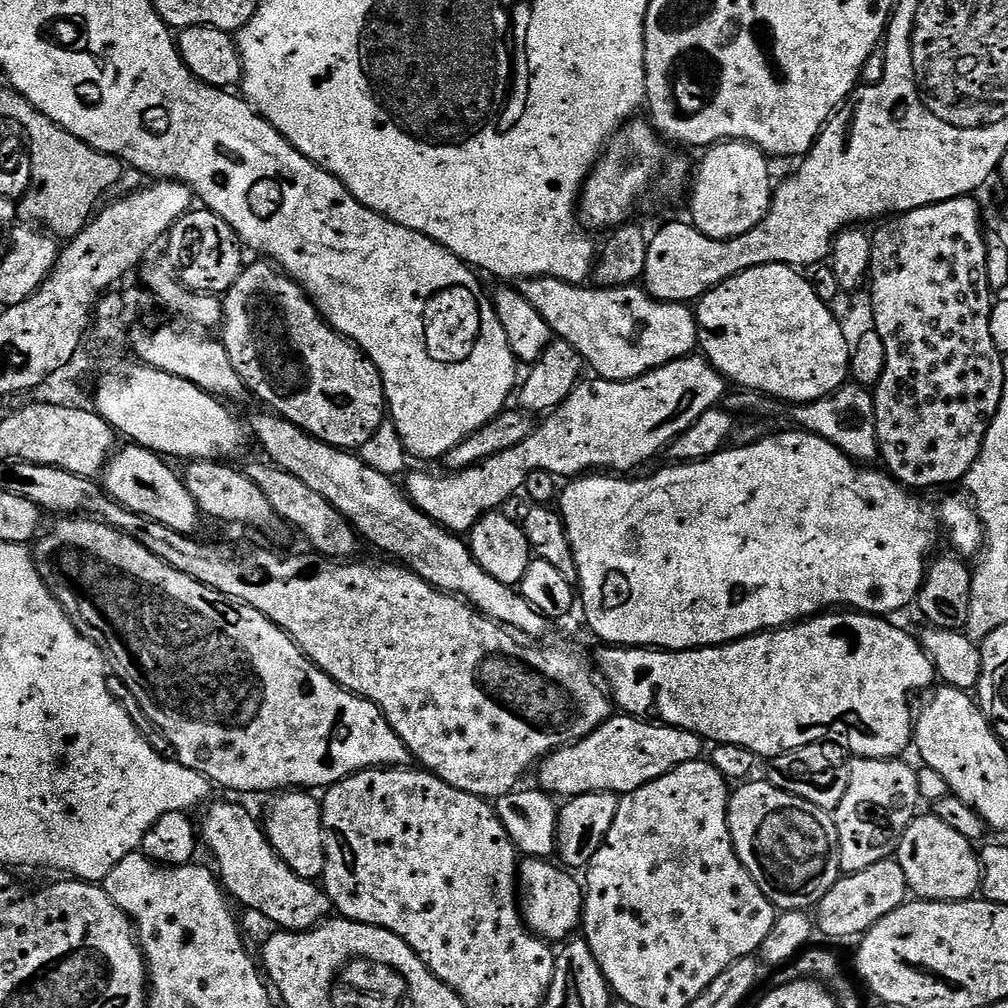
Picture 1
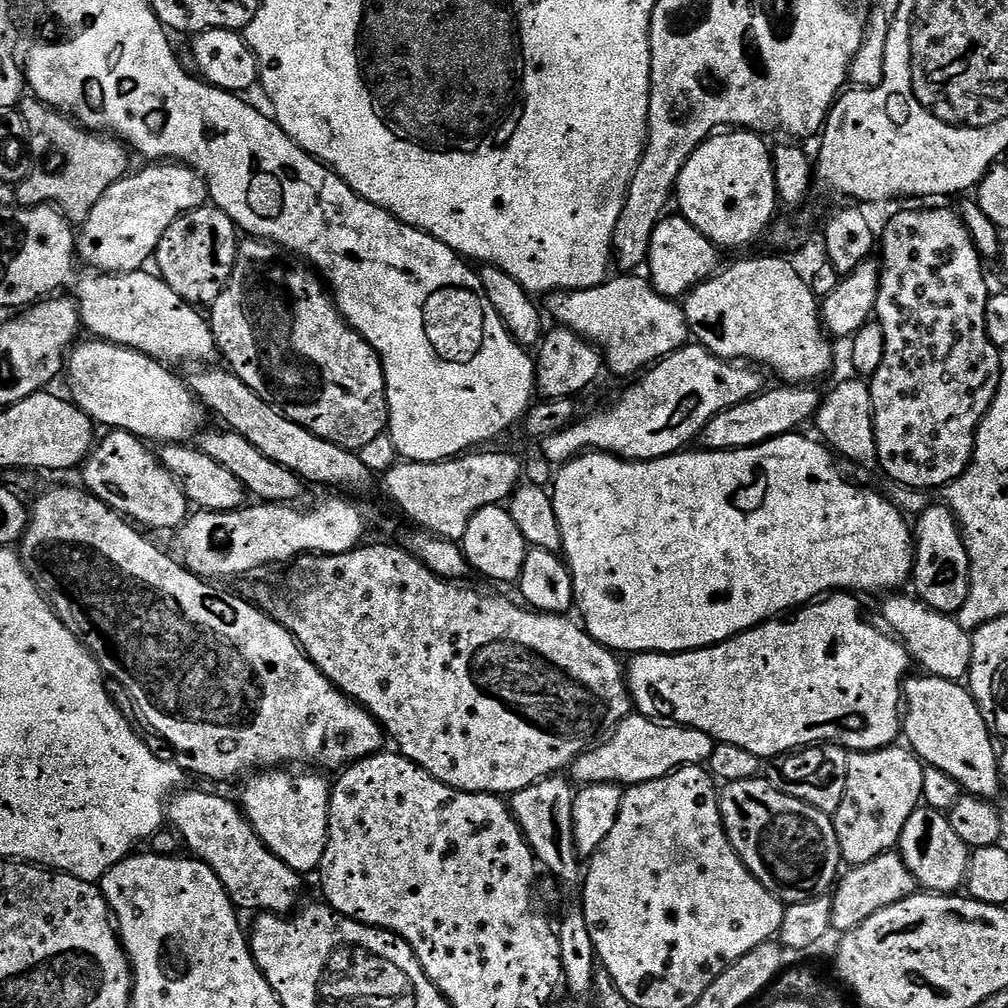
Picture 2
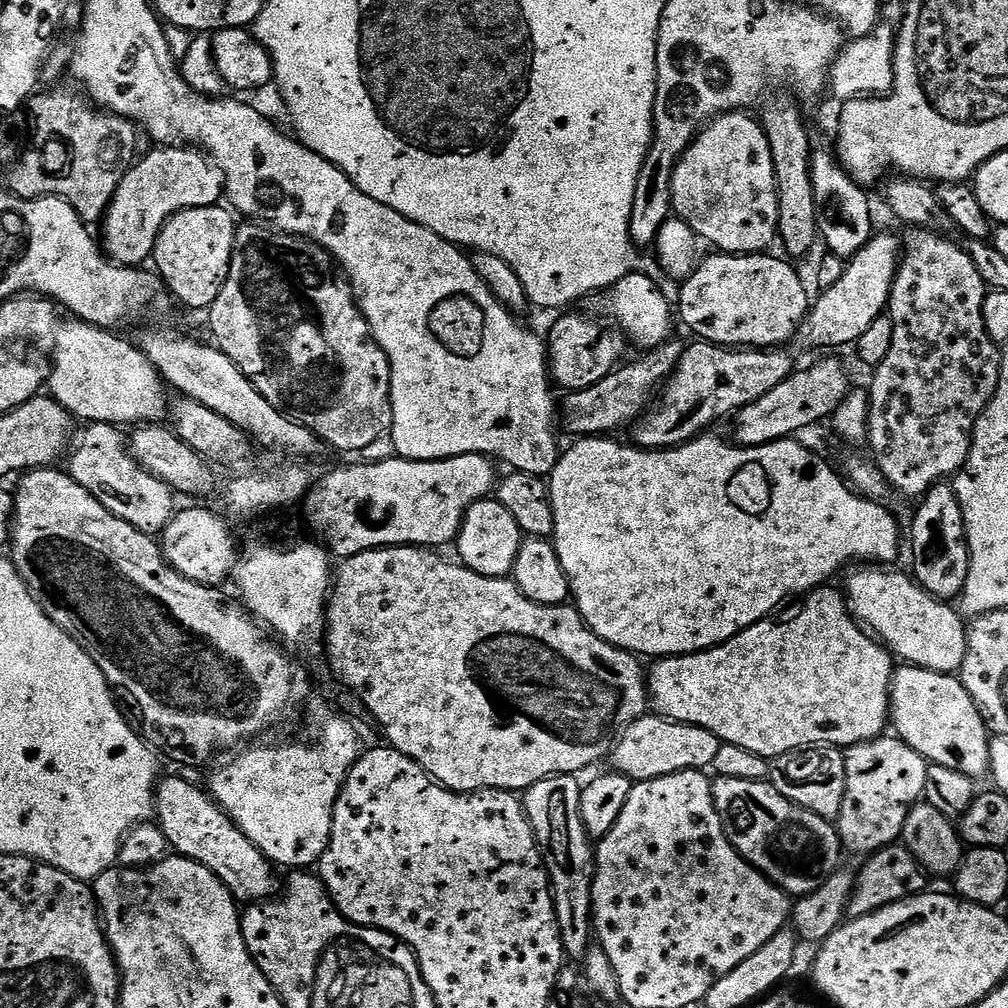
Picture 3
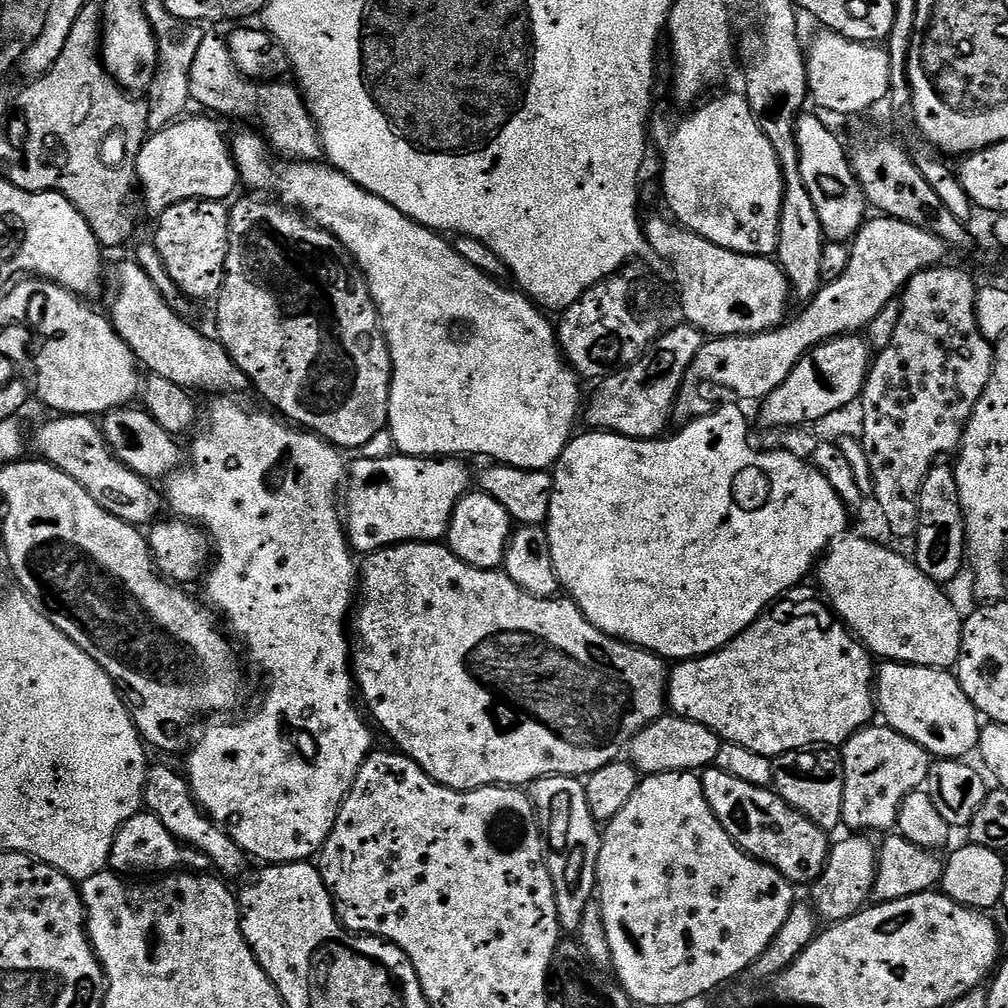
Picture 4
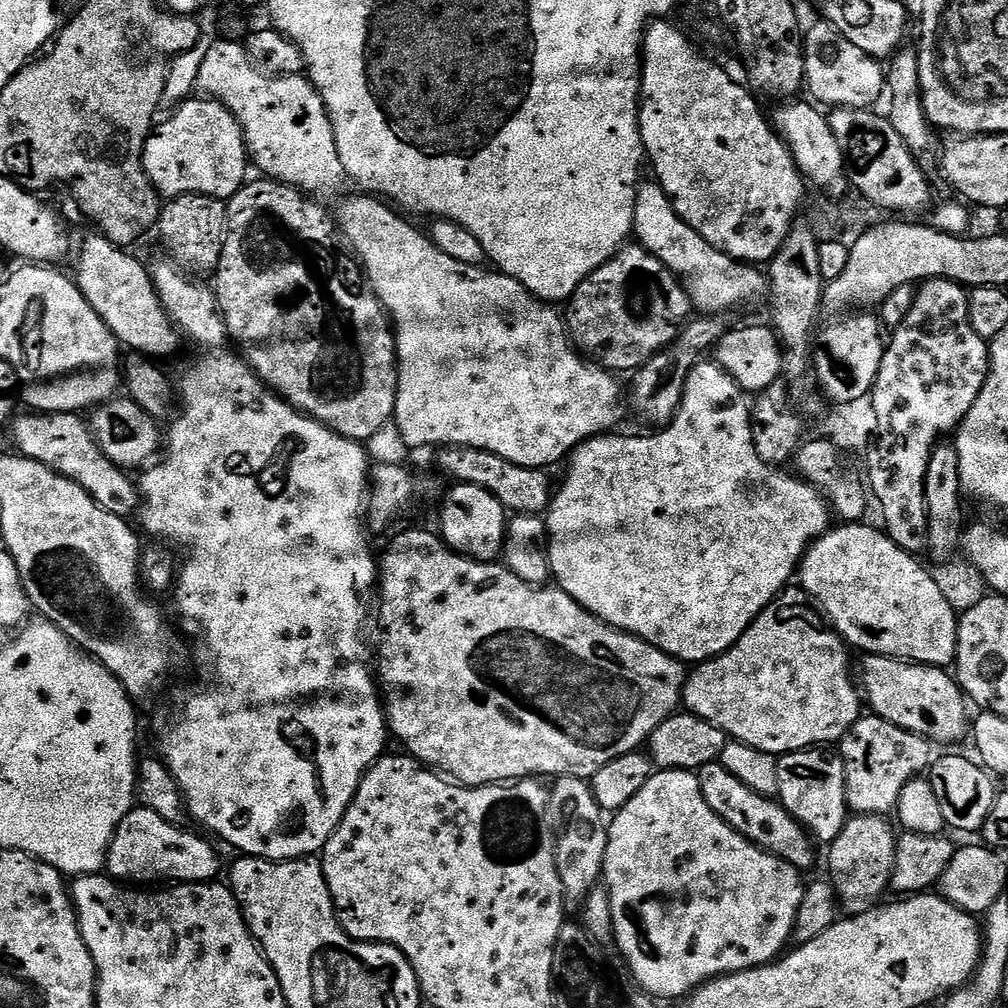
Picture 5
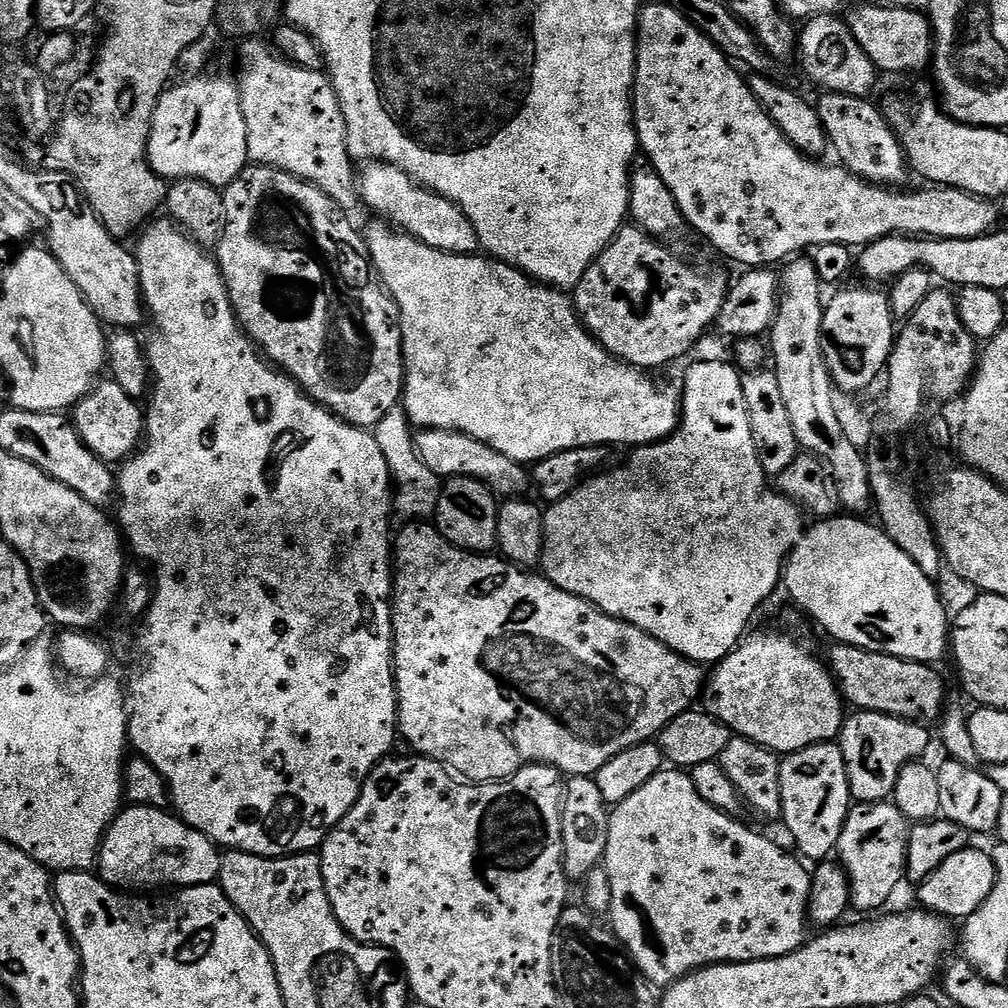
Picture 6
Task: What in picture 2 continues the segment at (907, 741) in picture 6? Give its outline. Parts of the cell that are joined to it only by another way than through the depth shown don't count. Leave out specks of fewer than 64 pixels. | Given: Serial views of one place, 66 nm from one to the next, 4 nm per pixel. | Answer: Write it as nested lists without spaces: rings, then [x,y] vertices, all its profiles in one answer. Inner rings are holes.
[[[907,747],[852,752],[848,758],[846,794],[834,813],[840,859],[845,865],[865,864],[899,845],[900,835],[924,799],[924,769],[919,756]]]

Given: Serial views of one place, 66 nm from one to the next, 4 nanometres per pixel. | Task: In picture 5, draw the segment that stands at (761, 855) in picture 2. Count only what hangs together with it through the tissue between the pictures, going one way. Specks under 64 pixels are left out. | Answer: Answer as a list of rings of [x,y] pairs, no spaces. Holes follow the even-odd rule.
[[[719,762],[702,766],[698,769],[698,775],[702,794],[710,810],[722,817],[739,836],[746,837],[751,844],[765,848],[770,854],[782,858],[787,864],[792,864],[798,869],[807,870],[815,862],[817,845],[783,804],[773,797],[750,790],[750,786],[738,782],[738,778],[734,778],[734,774],[726,771]]]

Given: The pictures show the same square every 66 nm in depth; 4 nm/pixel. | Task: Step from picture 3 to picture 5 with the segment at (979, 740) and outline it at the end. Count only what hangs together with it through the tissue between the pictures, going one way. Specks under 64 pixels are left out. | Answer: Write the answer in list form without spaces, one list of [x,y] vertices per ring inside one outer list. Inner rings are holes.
[[[865,655],[864,669],[859,669],[858,680],[862,685],[863,695],[875,715],[880,716],[886,722],[898,726],[902,730],[910,730],[914,734],[924,736],[933,745],[956,744],[964,735],[970,732],[970,716],[968,720],[968,708],[966,697],[960,690],[951,675],[948,676],[943,667],[931,664],[913,664],[906,660],[891,660],[888,656]]]

